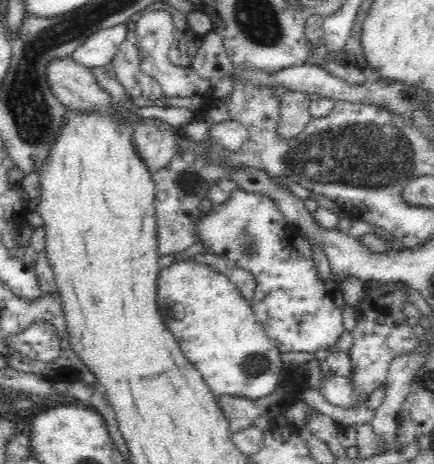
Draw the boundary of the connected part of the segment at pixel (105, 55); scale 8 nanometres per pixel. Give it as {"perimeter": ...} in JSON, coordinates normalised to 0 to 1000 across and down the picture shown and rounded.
{"perimeter":[[[290,50],[217,69],[171,112],[164,112],[161,123],[207,149],[217,142],[244,142],[272,112],[293,69]]]}

